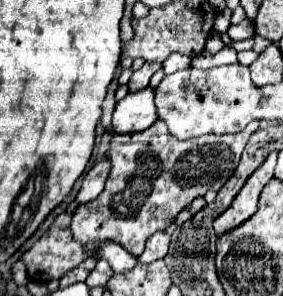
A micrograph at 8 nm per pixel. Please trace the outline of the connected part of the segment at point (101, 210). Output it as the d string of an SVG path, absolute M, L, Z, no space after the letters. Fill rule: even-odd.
M157 120L151 128L139 132L139 134L113 134L109 150L105 154L105 158L111 162L111 172L107 176L105 190L95 200L77 206L77 210L73 214L73 222L71 222L73 238L77 242L81 242L83 246L87 246L87 250L91 250L91 252L99 242L115 240L121 246L125 246L131 254L139 256L145 248L147 238L157 230L165 230L165 226L169 226L175 220L175 216L179 214L179 210L189 206L193 202L193 198L203 196L207 190L217 192L227 182L227 178L235 172L235 166L239 164L239 156L245 148L249 136L257 128L259 128L259 120L247 124L245 130L231 134L231 136L205 134L203 138L177 140L175 136L169 134L167 126L163 126L163 122ZM127 184L129 184L129 194L117 196L119 192L123 192L127 188Z

